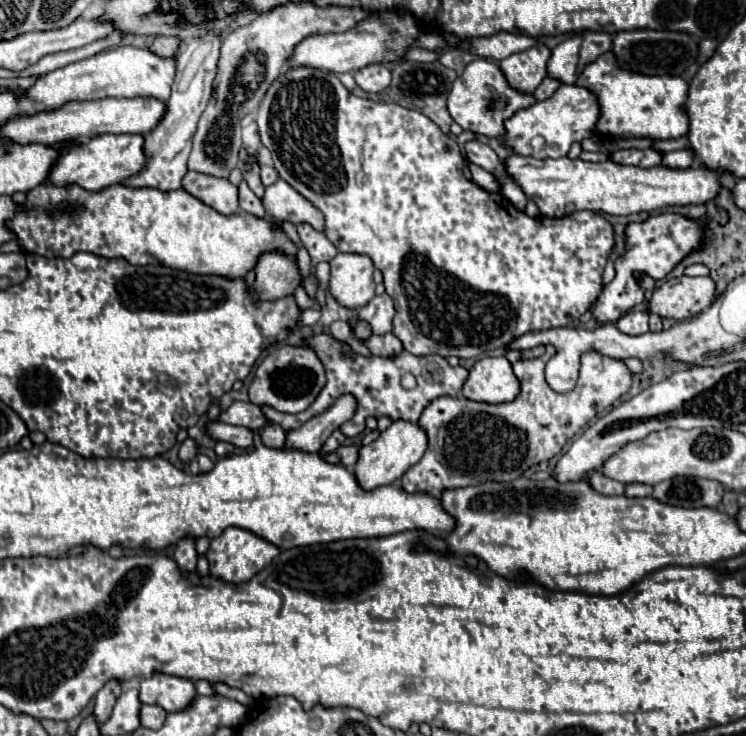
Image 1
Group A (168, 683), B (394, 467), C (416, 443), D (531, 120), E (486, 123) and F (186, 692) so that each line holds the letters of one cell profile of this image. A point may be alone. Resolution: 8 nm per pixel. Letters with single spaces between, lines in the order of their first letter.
A F
B C
D
E

